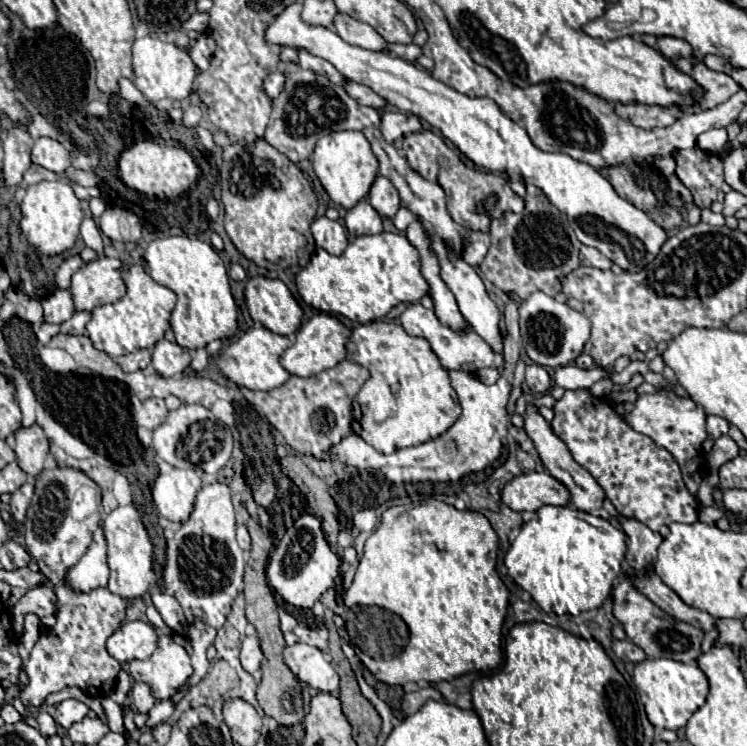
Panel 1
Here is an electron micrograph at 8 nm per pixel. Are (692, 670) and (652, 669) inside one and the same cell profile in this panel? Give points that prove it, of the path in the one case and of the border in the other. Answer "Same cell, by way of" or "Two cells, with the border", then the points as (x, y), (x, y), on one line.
Same cell, by way of (657, 667)

